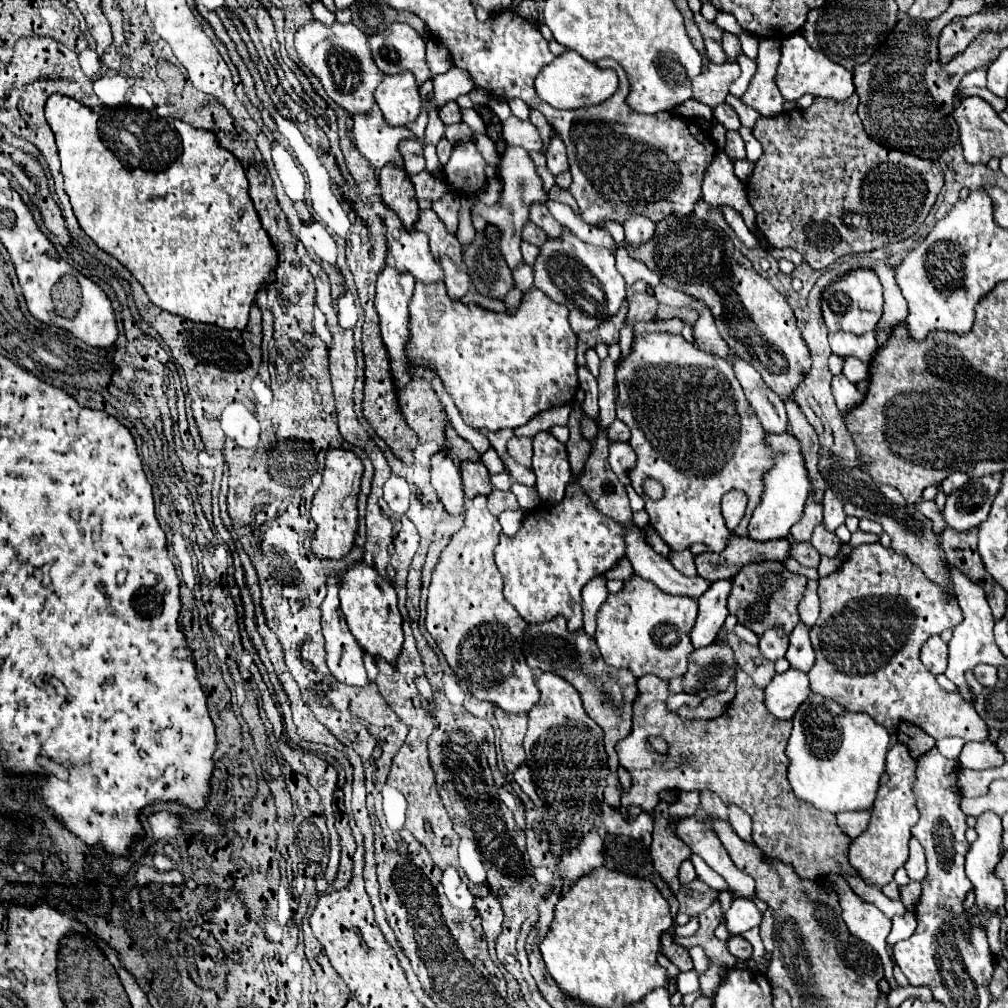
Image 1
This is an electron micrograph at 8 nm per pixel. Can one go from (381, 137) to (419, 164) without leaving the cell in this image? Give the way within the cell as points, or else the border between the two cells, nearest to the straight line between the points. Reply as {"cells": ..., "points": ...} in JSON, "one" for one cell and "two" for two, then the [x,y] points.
{"cells":"two","points":[[403,167],[403,156],[399,149],[400,142],[402,142],[402,140],[412,140],[412,138],[415,138]]}

